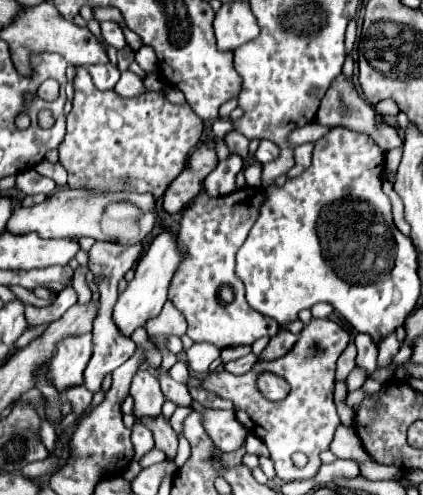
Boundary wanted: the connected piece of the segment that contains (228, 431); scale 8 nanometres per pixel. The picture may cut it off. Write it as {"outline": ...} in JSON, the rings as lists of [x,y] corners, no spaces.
{"outline":[[[203,410],[203,424],[207,428],[207,434],[219,446],[223,452],[237,450],[247,436],[247,430],[237,422],[233,410]]]}

